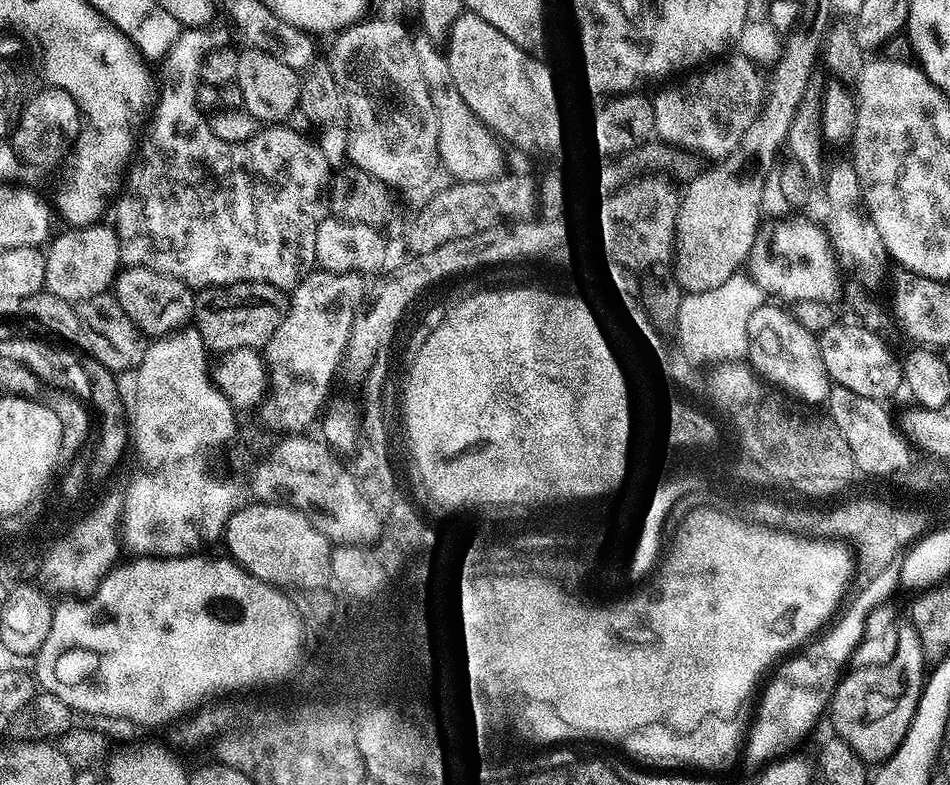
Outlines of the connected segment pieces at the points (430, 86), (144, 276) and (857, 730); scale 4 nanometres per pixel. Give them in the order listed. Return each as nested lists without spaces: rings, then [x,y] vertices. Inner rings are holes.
[[[423,34],[413,35],[411,42],[412,52],[416,55],[416,61],[420,67],[420,77],[424,79],[426,100],[432,103],[434,111],[440,112],[436,124],[434,120],[434,152],[438,157],[439,167],[441,164],[453,176],[451,179],[458,184],[497,179],[505,171],[503,152],[505,149],[495,141],[482,142],[478,140],[474,128],[474,126],[476,127],[475,117],[462,102],[448,78],[448,61],[445,53],[441,49],[439,52],[436,49],[439,47]]]
[[[125,267],[115,277],[114,295],[122,310],[126,310],[126,314],[136,323],[136,327],[148,338],[167,336],[169,332],[185,327],[192,320],[193,289],[173,276],[149,268]]]
[[[905,622],[899,625],[897,632],[898,648],[890,662],[864,671],[853,671],[853,676],[845,675],[832,693],[830,717],[836,723],[835,735],[856,749],[865,762],[883,762],[896,753],[916,717],[916,707],[924,693],[926,653],[920,633]]]

